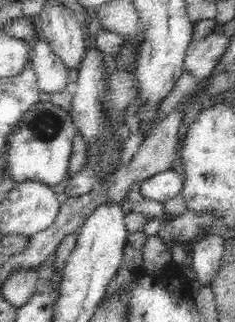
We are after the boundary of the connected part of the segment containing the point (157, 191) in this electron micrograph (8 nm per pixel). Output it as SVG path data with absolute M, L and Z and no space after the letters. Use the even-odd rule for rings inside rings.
M172 169L162 171L141 183L140 194L143 197L162 204L179 195L184 184L184 176Z

